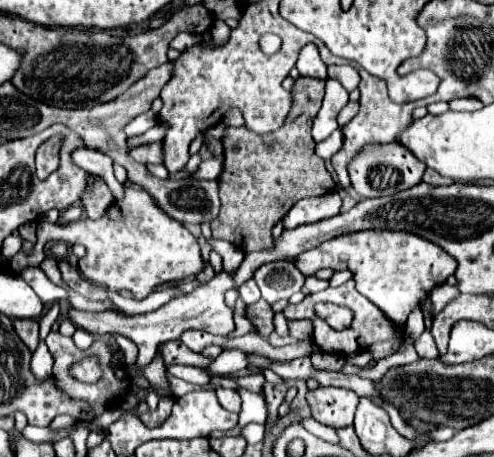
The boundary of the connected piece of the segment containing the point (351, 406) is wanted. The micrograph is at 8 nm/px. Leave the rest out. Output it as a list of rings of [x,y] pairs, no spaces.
[[[318,387],[306,395],[312,417],[330,427],[352,425],[354,411],[358,407],[358,395],[342,387]]]

